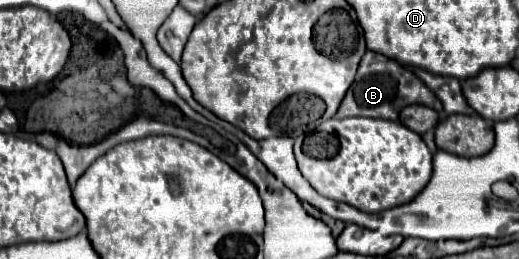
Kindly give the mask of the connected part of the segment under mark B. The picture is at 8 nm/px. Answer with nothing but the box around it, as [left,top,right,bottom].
[336,52,444,120]

